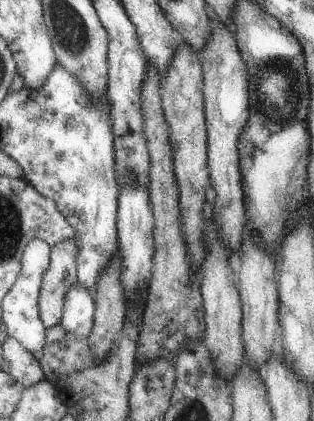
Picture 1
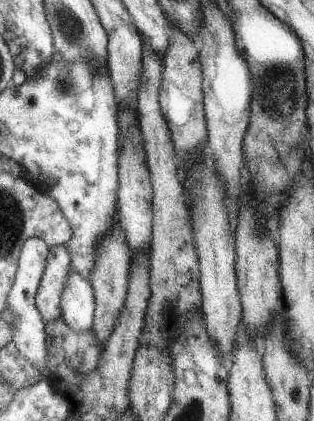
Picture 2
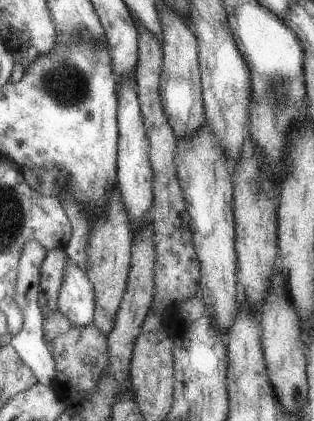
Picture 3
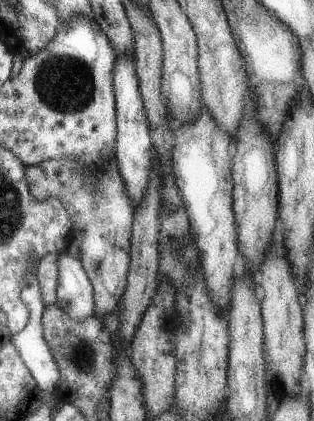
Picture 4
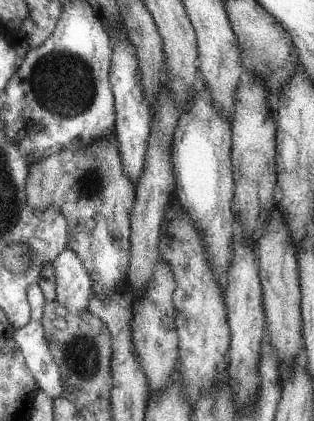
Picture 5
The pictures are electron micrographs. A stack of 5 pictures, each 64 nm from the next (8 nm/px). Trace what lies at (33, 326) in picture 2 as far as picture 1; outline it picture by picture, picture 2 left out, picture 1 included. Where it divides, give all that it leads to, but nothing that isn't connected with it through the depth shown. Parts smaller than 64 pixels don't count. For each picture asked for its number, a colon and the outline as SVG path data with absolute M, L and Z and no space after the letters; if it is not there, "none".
1: M33 240L23 252L21 260L21 272L13 284L13 288L5 294L3 298L3 312L5 312L5 322L3 326L7 328L9 338L17 338L33 356L41 352L45 344L45 326L39 320L39 290L41 290L41 278L45 270L49 268L49 256L51 256L51 246L45 240Z

